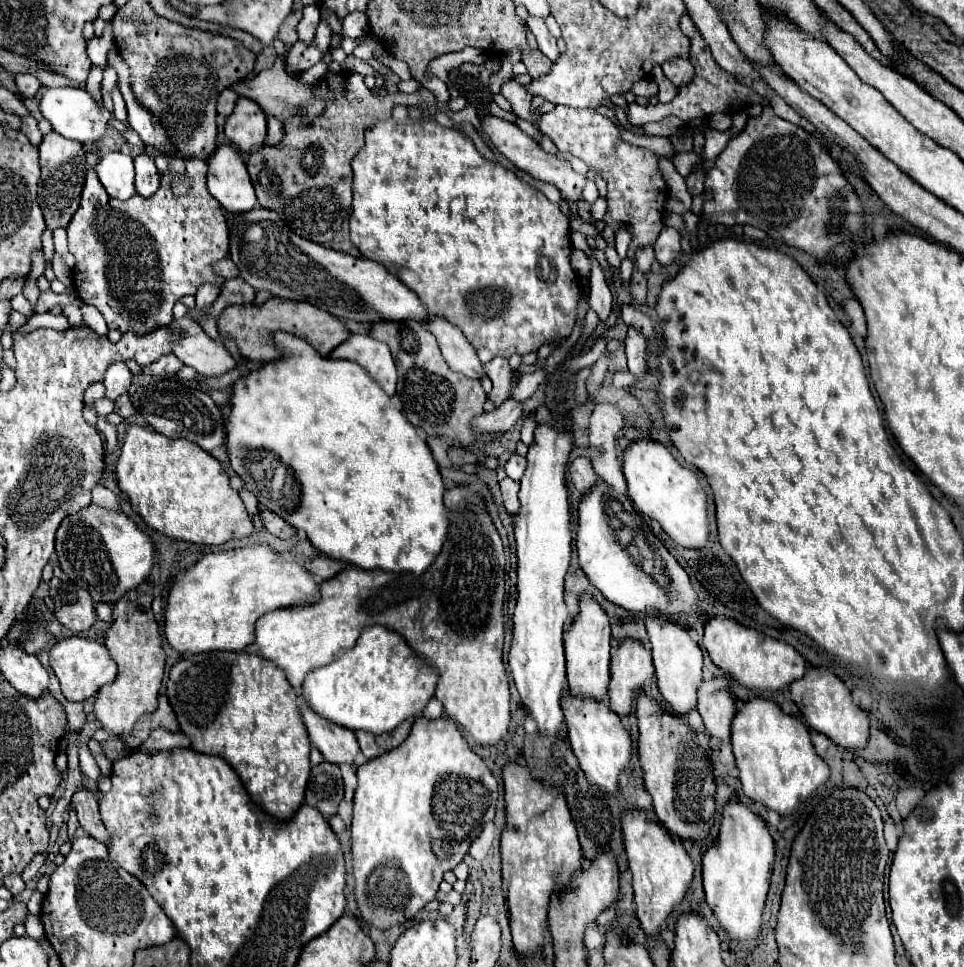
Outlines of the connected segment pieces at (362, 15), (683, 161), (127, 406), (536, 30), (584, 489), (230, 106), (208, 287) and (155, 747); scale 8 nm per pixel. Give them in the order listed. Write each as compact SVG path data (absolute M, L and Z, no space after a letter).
M352 12L350 18L344 18L342 26L344 26L346 38L360 38L360 36L366 36L368 30L370 30L366 12Z
M681 152L677 153L672 162L677 172L684 178L686 178L694 165L700 160L700 154L694 154L694 152Z
M122 394L122 396L116 400L114 412L116 412L116 414L120 414L122 418L128 418L128 416L132 416L134 408L132 408L132 402L130 402L130 396L128 396L128 394Z
M530 16L530 18L528 18L528 28L532 30L532 34L534 34L536 42L538 42L538 50L540 50L546 58L550 58L550 62L556 62L558 56L560 56L560 52L558 52L558 48L556 48L556 38L548 32L544 20Z
M584 456L574 458L570 464L570 480L580 494L588 494L594 488L594 484L598 482L598 476L592 468L592 462Z
M232 88L224 90L224 92L220 94L220 98L218 98L218 114L220 114L220 116L230 116L232 110L234 110L236 100L238 100L238 94L236 94Z
M202 284L196 292L196 306L198 308L210 308L210 304L216 300L218 294L220 294L218 284Z
M154 730L148 740L142 742L142 750L146 752L162 752L162 750L174 750L174 748L188 748L190 740L182 732L168 732L168 730Z

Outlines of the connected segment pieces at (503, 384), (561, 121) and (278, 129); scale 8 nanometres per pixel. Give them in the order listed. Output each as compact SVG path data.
M492 358L488 364L484 364L484 370L494 384L494 388L490 392L490 400L494 400L494 402L506 400L508 392L510 392L510 378L512 378L512 368L508 366L508 360Z
M508 80L502 84L500 94L512 104L516 116L536 124L544 136L548 136L560 152L572 154L588 164L596 174L600 174L608 184L608 210L616 222L628 226L634 234L632 244L628 248L628 258L634 260L634 250L646 244L656 242L662 224L664 202L668 198L666 182L658 170L660 156L652 150L632 146L620 138L618 126L596 108L570 108L570 106L556 106L552 112L536 114L532 112L532 94L526 92L516 80Z
M268 118L266 144L268 144L268 146L276 146L276 144L280 144L282 136L284 136L284 124L282 124L280 120L276 120L276 118Z

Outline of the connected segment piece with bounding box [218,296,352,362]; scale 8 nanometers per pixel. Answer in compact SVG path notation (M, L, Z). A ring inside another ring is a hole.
M278 296L266 300L262 306L228 306L220 318L218 318L218 330L222 336L234 336L238 350L248 360L260 360L260 362L274 362L282 356L282 352L274 344L276 332L288 332L292 336L302 338L310 346L314 346L324 358L342 342L346 342L352 332L334 316L328 312L322 312L320 308L314 308L306 302L296 300L282 300Z

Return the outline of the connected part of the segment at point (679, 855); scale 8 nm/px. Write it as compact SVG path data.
M626 812L622 818L622 832L634 884L636 918L644 934L658 936L660 930L666 926L668 916L686 898L686 892L694 878L694 864L686 854L682 840L670 836L666 828L658 822L654 812Z

